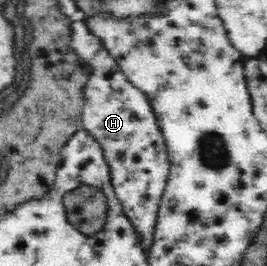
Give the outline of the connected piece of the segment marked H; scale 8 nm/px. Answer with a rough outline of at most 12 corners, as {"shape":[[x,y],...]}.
{"shape":[[80,17],[83,127],[150,245],[170,171],[146,95]]}

